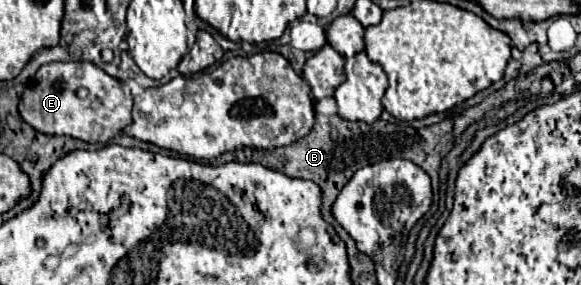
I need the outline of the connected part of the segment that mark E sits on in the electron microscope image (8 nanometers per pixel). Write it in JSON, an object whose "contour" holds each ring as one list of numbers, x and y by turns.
{"contour":[[50,62,28,82,20,100,22,118,44,134,72,136,90,144,100,144,122,134,132,124,132,94,118,78,108,76,90,62]]}

